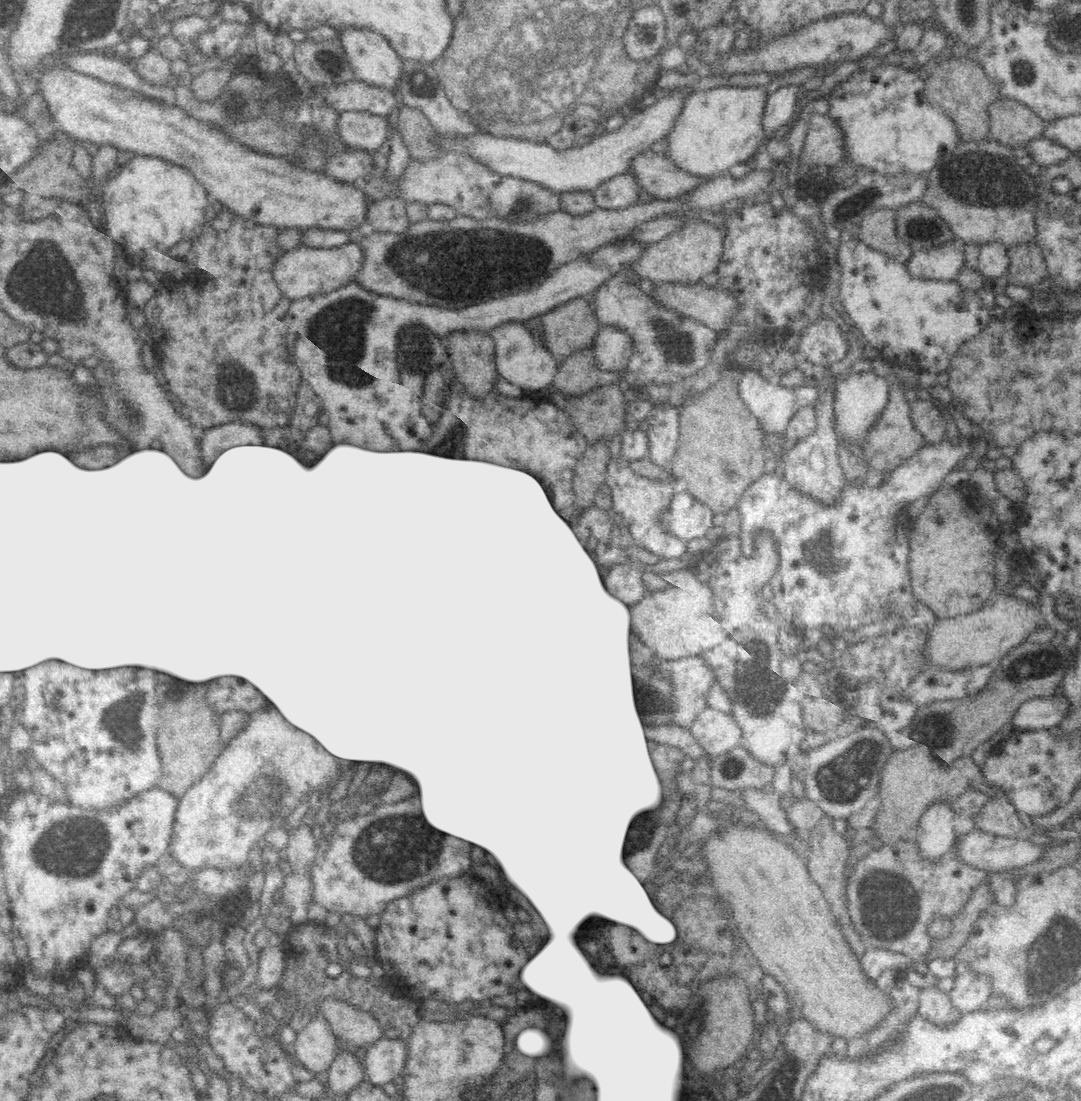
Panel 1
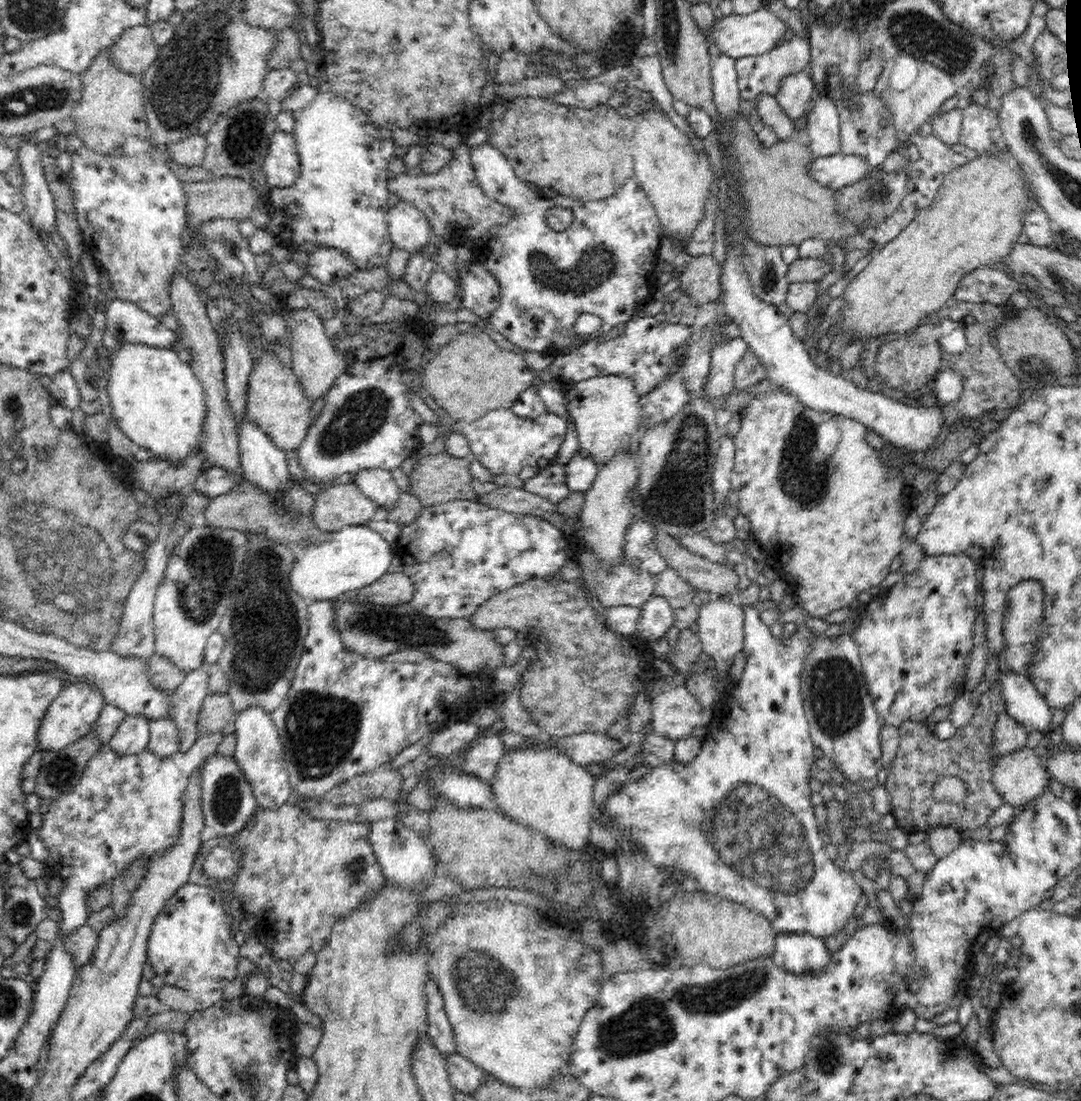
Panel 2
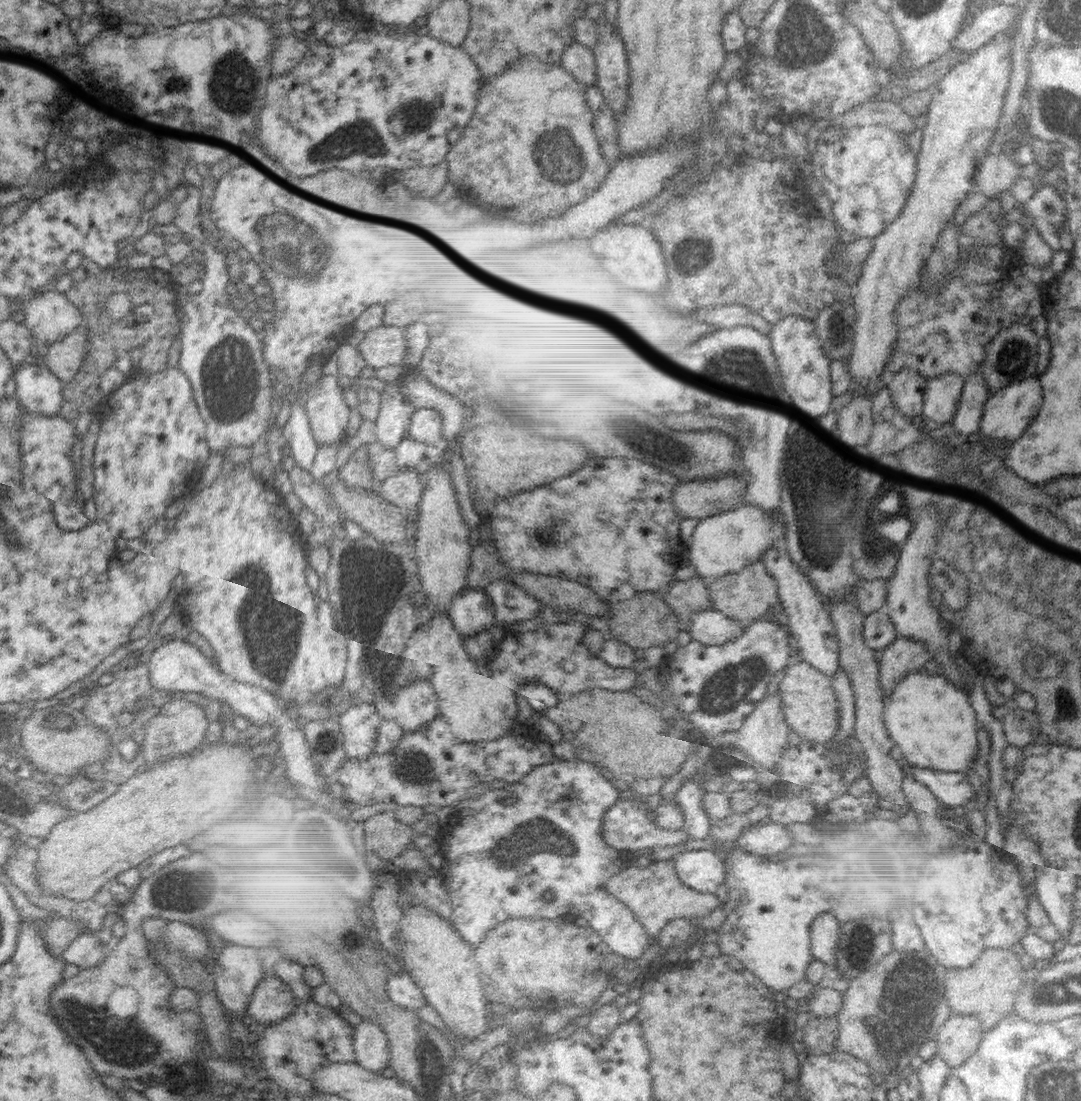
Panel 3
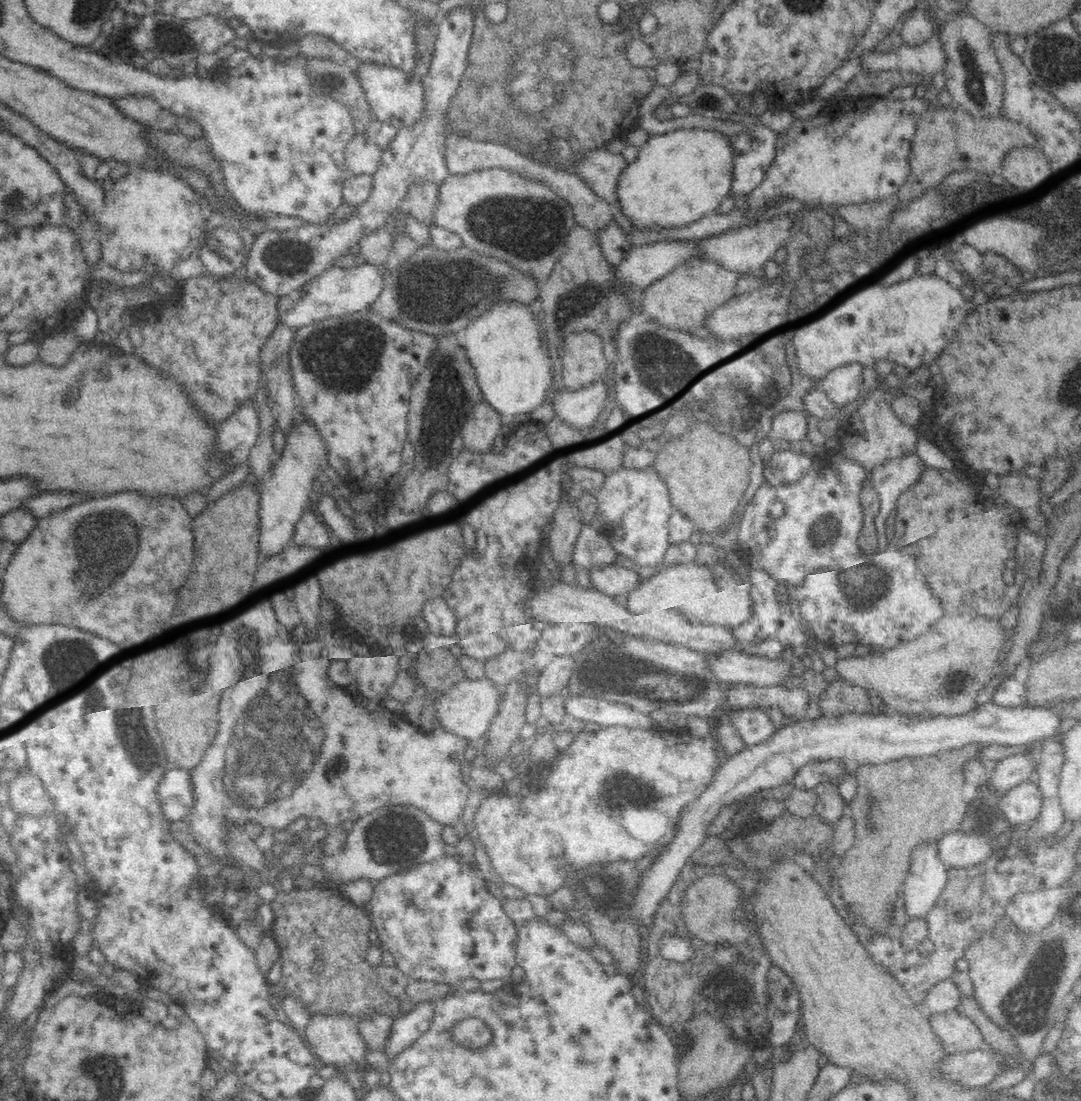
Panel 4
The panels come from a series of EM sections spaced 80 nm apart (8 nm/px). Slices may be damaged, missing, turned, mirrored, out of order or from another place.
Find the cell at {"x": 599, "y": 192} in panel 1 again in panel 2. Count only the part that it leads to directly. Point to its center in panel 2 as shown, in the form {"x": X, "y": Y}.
{"x": 214, "y": 481}

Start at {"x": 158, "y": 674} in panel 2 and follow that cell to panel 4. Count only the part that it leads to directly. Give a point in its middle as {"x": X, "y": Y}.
{"x": 420, "y": 201}

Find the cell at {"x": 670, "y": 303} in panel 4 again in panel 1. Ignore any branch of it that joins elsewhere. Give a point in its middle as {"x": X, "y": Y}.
{"x": 694, "y": 251}

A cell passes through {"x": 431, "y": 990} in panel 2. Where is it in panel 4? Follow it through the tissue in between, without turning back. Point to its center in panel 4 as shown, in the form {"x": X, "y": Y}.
{"x": 46, "y": 506}

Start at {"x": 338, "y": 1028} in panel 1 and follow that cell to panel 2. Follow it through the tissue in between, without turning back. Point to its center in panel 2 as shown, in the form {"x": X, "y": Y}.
{"x": 1008, "y": 734}

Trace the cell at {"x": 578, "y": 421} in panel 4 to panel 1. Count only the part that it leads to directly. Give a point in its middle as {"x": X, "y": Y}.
{"x": 614, "y": 348}

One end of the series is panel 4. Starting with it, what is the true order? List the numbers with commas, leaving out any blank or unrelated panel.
4, 2, 3, 1

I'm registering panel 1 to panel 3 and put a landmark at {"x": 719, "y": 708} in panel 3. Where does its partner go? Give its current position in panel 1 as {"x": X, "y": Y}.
{"x": 691, "y": 350}

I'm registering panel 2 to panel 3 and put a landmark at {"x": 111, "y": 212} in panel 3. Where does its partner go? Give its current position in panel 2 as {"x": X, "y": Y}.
{"x": 959, "y": 886}

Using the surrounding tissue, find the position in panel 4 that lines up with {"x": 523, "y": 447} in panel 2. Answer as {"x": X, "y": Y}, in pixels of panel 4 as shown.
{"x": 632, "y": 519}

